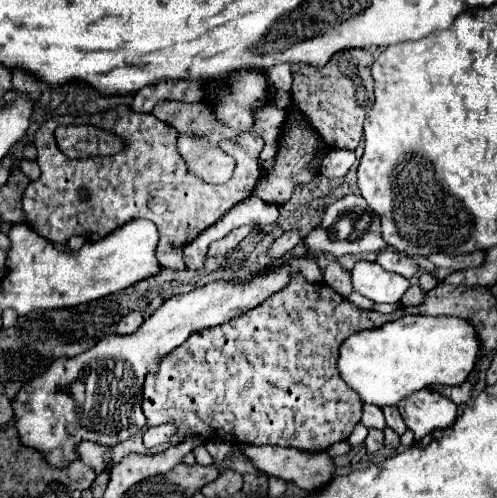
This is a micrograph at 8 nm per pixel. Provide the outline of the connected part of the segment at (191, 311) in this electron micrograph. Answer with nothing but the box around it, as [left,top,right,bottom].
[12,258,322,468]

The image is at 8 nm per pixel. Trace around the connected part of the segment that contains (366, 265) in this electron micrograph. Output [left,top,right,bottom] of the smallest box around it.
[352,262,410,304]

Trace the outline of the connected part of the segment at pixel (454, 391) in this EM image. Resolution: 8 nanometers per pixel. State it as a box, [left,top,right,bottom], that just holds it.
[434,374,474,404]

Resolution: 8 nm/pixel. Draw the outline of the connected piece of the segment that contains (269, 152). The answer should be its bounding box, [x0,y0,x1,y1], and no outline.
[252,106,288,162]

